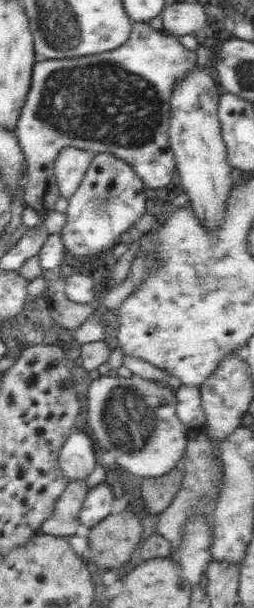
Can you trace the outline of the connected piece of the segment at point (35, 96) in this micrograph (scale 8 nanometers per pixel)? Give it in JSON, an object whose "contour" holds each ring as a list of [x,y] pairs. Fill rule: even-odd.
{"contour":[[[137,22],[131,39],[122,48],[91,55],[89,58],[49,59],[36,64],[30,99],[27,99],[18,128],[21,146],[30,165],[29,186],[25,189],[28,206],[44,217],[55,210],[57,200],[62,198],[57,178],[57,161],[61,151],[67,147],[78,146],[97,153],[116,154],[134,165],[151,192],[175,180],[178,164],[171,140],[173,93],[177,81],[185,79],[187,73],[195,69],[199,62],[199,53],[189,50],[182,43],[179,36],[167,30],[160,31],[151,26],[151,23]]]}

